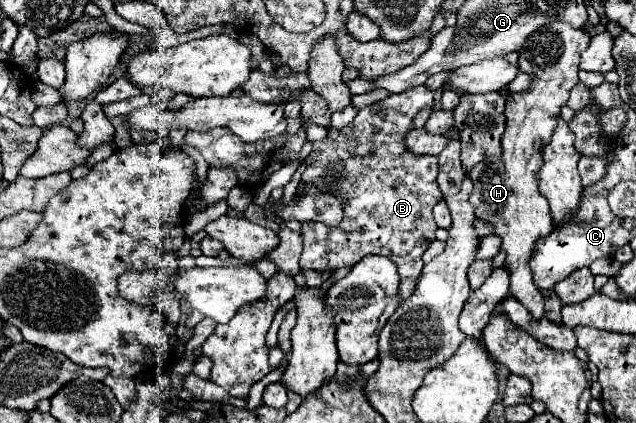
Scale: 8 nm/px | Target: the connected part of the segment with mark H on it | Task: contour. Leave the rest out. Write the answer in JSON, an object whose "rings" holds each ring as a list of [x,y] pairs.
{"rings":[[[554,21],[534,31],[520,49],[520,71],[532,77],[530,89],[510,93],[506,101],[506,131],[502,135],[502,155],[490,157],[482,165],[468,171],[474,183],[470,203],[476,207],[476,217],[490,223],[502,237],[502,251],[506,251],[506,269],[510,271],[510,291],[534,315],[544,315],[544,295],[536,289],[530,273],[530,257],[538,237],[554,231],[548,201],[534,181],[538,165],[542,165],[542,145],[550,141],[560,109],[568,101],[570,89],[578,83],[580,53],[588,47],[590,35],[586,29],[574,29],[570,23]]]}

